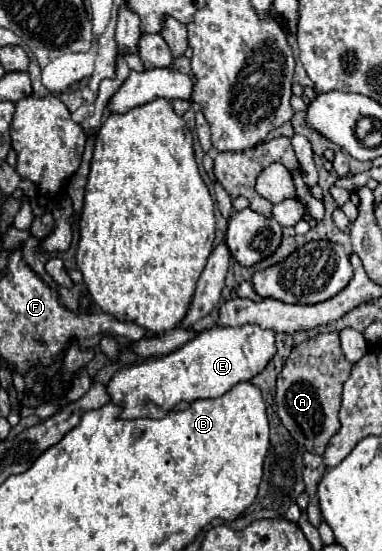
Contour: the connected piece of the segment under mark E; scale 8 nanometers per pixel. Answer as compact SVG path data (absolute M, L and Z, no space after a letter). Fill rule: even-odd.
M257 324L239 328L215 326L203 330L183 348L137 366L123 368L107 384L111 402L121 408L121 418L161 418L169 414L181 400L195 402L201 398L217 398L243 380L257 376L275 356L275 332L261 330Z

